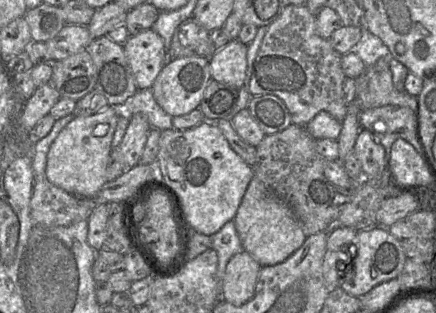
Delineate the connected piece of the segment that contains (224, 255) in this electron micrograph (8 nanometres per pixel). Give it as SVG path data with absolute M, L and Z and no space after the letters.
M228 221L217 233L211 235L210 238L212 249L216 251L218 257L217 276L221 289L221 281L229 260L244 249L233 221Z

